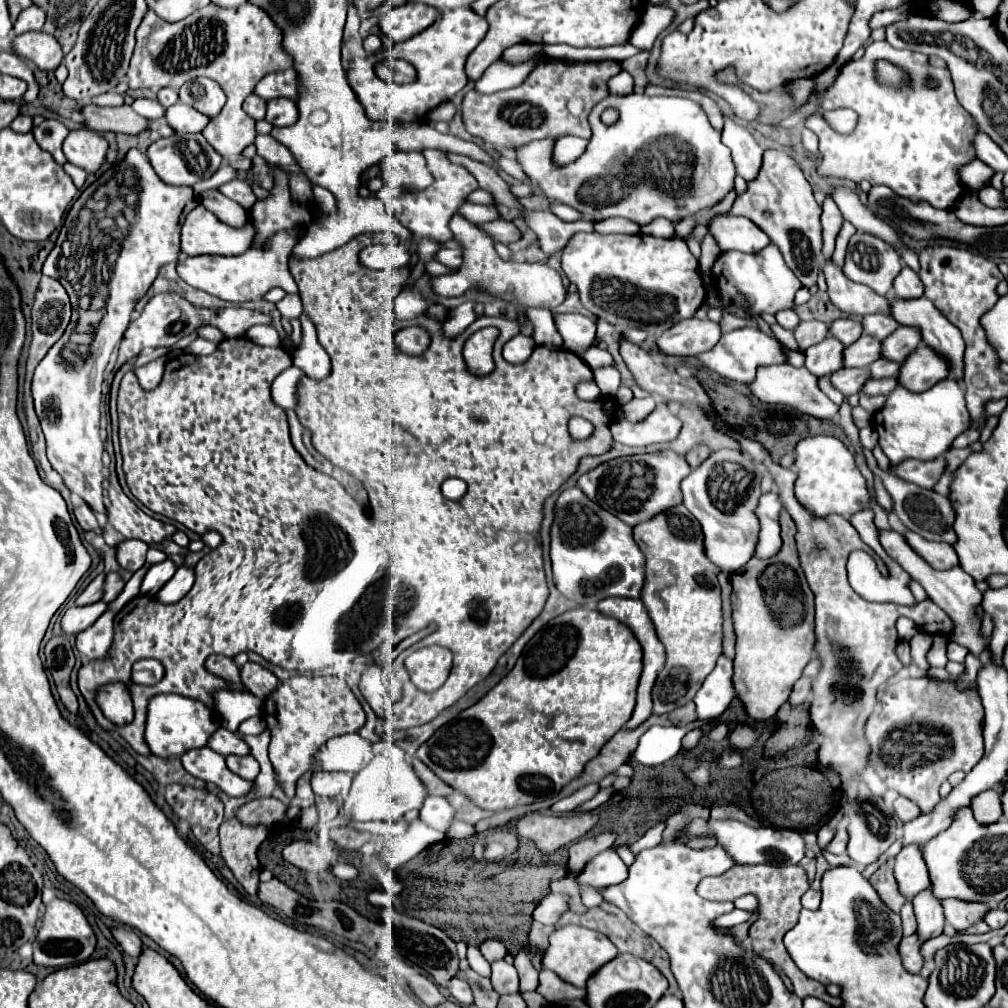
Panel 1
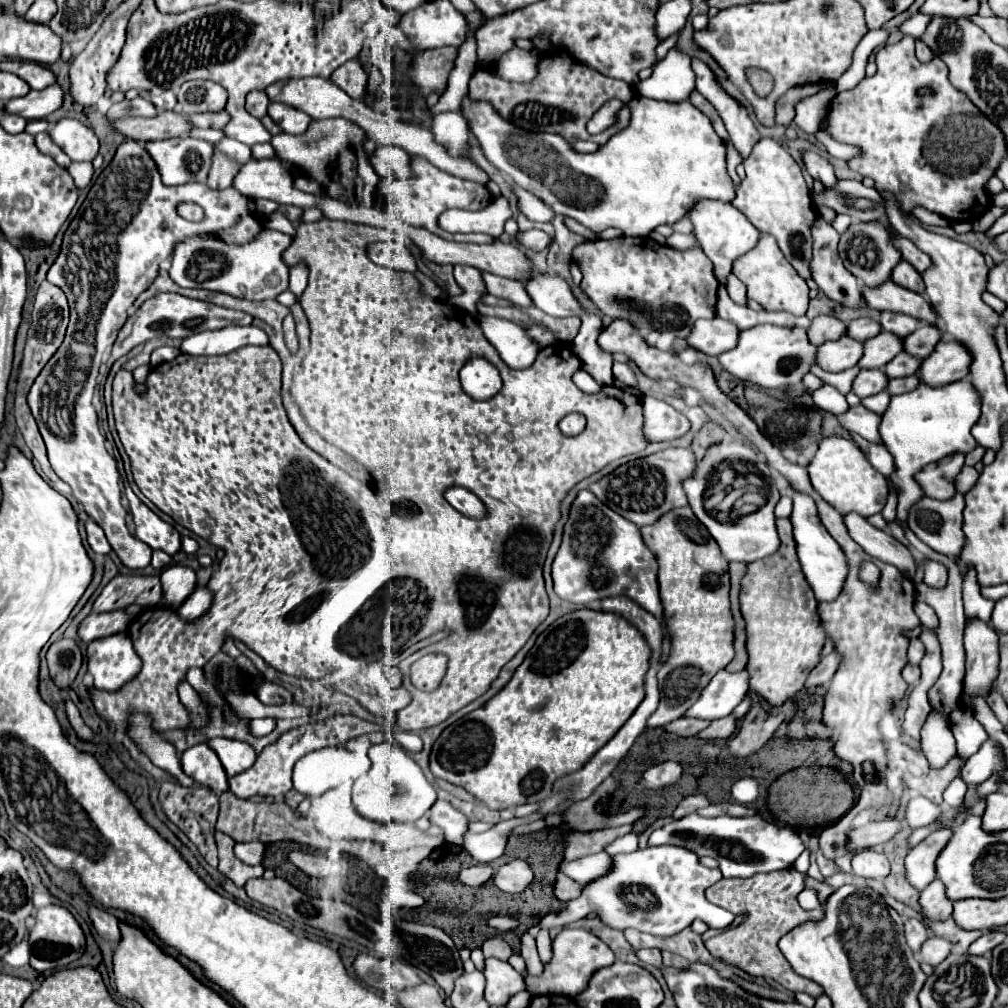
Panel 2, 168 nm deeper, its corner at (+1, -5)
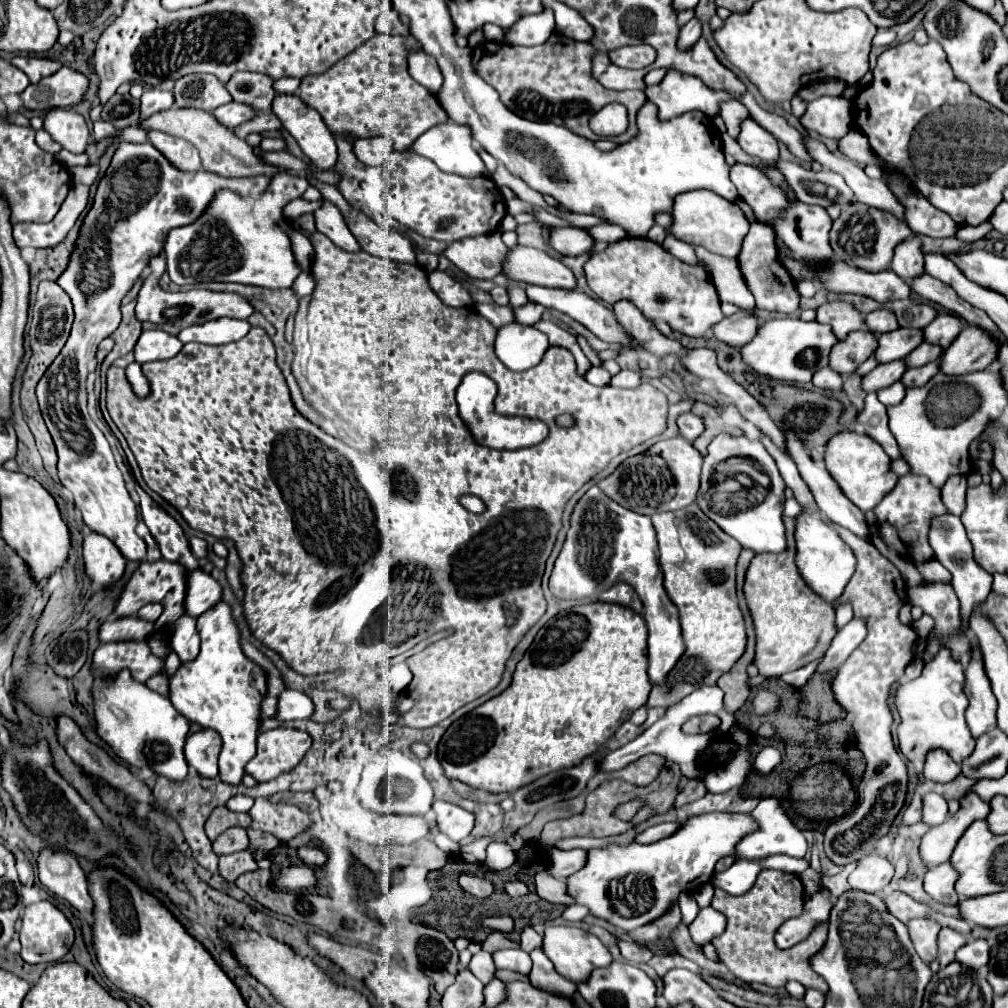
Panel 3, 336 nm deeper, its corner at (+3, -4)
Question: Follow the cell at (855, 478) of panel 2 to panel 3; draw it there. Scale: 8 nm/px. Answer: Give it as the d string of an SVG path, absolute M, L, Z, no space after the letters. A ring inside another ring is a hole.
M852 430L836 434L826 446L826 468L832 472L834 480L840 484L844 494L862 510L872 510L898 482L898 476L890 470L890 456L882 450L878 442L874 442L866 434L858 434Z

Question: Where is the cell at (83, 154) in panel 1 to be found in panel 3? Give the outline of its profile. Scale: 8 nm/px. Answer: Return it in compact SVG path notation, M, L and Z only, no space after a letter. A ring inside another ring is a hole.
M52 108L44 116L44 130L52 134L56 142L62 144L62 148L80 154L86 150L90 142L90 130L78 112L72 108Z

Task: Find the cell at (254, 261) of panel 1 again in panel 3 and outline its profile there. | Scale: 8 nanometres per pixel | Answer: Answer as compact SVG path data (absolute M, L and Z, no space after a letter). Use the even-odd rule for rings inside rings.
M276 174L270 182L270 186L258 194L258 196L240 196L238 192L234 190L218 190L216 196L212 198L212 202L208 204L208 208L202 212L202 216L198 220L194 220L192 224L186 224L186 226L180 226L180 228L172 228L168 232L168 238L166 238L166 246L164 246L164 254L166 254L166 260L168 260L168 274L170 274L170 280L174 284L200 284L200 282L240 282L240 284L256 284L256 286L266 286L266 288L290 288L296 280L296 276L300 274L300 266L296 264L294 260L294 252L292 252L292 244L290 244L290 236L288 232L280 226L280 222L284 220L284 212L282 208L294 200L294 198L300 198L308 188L308 180L306 178L298 178L298 176L292 176L292 174Z

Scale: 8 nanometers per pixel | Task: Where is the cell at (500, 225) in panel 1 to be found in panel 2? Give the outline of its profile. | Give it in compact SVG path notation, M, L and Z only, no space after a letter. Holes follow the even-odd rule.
M530 229L530 231L516 233L516 241L522 247L532 249L532 251L542 251L542 249L546 249L550 245L550 237L544 231L538 231L538 229Z

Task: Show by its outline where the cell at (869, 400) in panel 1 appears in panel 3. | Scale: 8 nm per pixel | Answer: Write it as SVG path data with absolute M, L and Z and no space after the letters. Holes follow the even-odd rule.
M896 382L888 388L882 388L878 390L878 400L884 404L884 406L892 406L892 404L898 404L902 402L902 398L906 396L906 386L902 382Z

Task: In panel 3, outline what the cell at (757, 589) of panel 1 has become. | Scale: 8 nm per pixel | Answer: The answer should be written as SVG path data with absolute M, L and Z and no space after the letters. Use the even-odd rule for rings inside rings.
M784 516L788 546L778 554L758 554L752 558L746 572L744 594L756 626L756 658L760 674L766 678L780 678L786 672L806 666L808 662L822 658L830 640L838 628L834 624L834 606L820 598L800 576L796 568L796 544L794 530L796 518Z

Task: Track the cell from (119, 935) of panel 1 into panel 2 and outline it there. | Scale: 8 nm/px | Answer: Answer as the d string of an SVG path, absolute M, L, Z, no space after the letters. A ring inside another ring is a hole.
M90 907L88 913L90 913L90 919L92 919L92 923L100 935L106 935L112 943L118 943L122 939L118 919L114 915L106 913L104 909L96 909L96 907Z

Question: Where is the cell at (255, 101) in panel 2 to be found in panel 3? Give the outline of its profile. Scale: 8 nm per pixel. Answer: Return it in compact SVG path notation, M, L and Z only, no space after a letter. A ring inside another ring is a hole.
M236 72L228 80L226 88L236 102L252 104L260 112L270 112L272 100L276 96L272 88L274 80L260 72Z

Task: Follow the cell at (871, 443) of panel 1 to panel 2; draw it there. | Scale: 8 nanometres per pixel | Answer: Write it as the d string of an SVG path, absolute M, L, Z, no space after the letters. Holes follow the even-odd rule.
M870 443L870 451L868 451L868 461L872 463L872 467L876 467L882 475L890 477L890 473L894 471L894 461L890 451L880 445L880 443Z

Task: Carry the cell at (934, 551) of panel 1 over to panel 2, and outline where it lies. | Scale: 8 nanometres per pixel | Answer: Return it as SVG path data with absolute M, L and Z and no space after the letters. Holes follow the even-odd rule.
M926 559L924 561L924 583L930 587L942 587L948 581L948 571L942 563Z

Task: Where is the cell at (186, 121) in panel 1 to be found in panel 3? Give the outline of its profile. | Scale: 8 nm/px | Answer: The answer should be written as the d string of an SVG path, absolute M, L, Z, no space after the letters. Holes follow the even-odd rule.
M228 102L214 110L214 116L228 128L236 128L236 126L252 120L256 114L258 114L258 110L254 110L252 106L242 104L242 102Z

